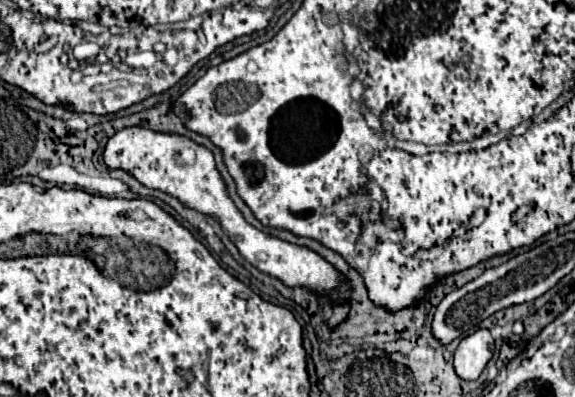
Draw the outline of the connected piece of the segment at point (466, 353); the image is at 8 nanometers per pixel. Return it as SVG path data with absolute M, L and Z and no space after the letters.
M486 328L466 336L454 352L454 370L462 380L476 380L494 352L494 338Z

